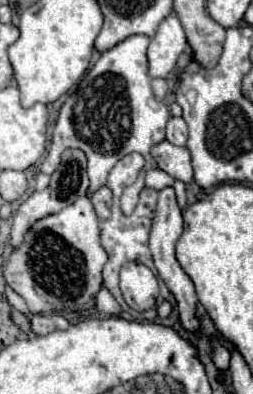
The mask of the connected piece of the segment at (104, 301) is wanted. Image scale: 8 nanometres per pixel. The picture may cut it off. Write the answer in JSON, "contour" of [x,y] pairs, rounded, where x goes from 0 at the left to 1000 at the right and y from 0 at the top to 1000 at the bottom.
{"contour":[[[403,731],[379,751],[379,787],[411,792],[411,797],[474,797],[466,766],[443,756],[443,746],[419,731]]]}

